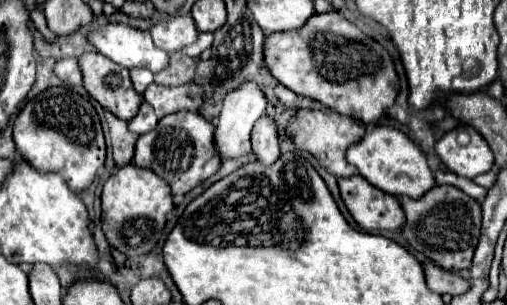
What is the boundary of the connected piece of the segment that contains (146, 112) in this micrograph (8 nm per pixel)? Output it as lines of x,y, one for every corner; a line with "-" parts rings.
143,103
141,109
139,109
139,113
129,121
129,129
133,133
137,133
137,135
143,135
147,131
153,131
155,125
157,125
157,121
159,119
157,119
155,111
151,109
151,105
149,103

